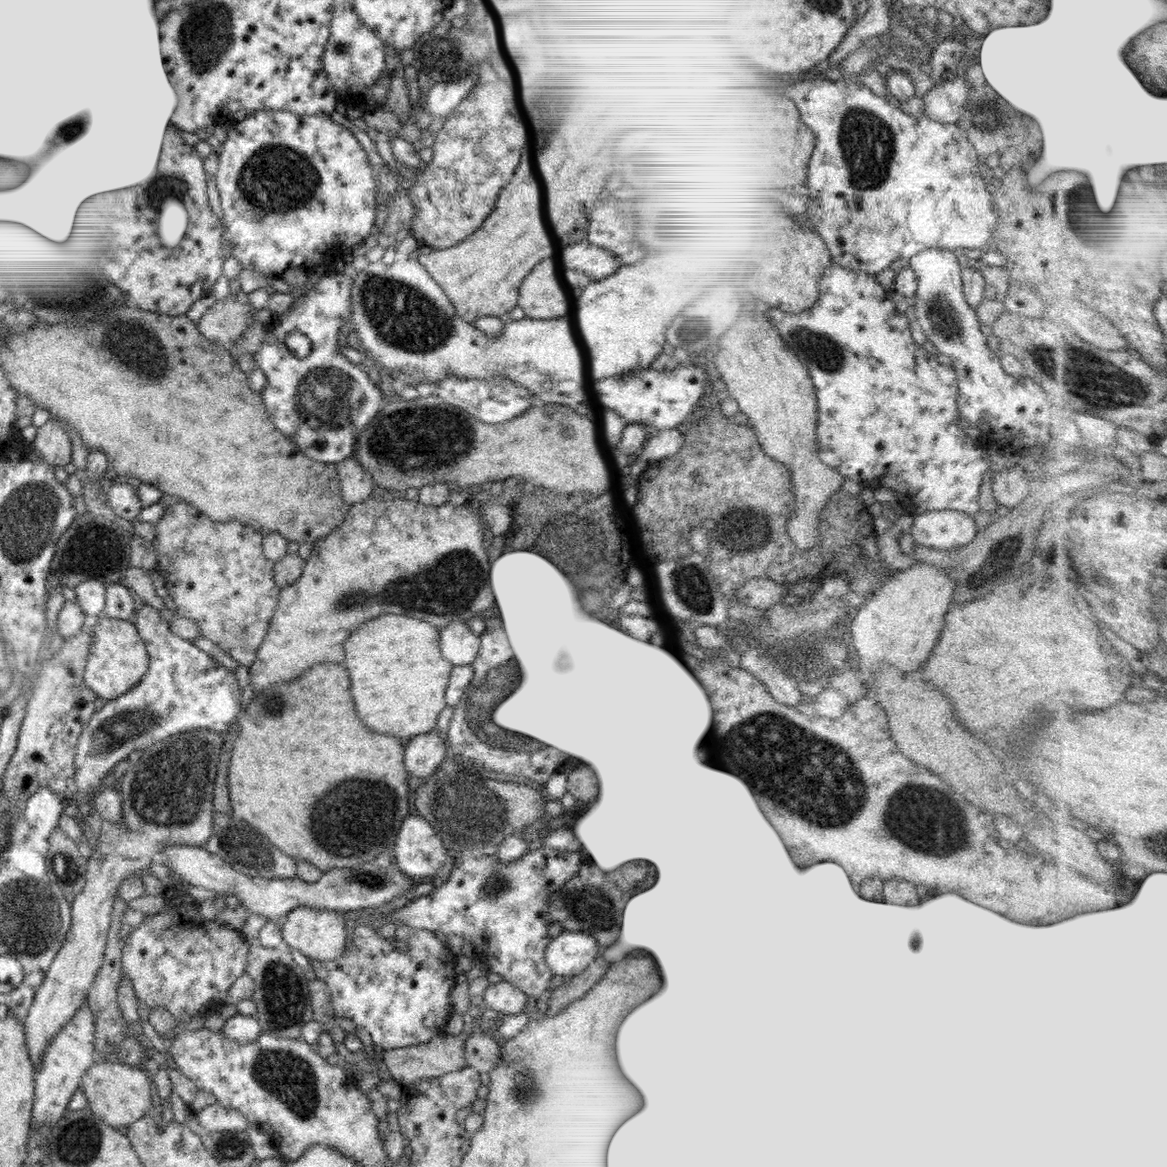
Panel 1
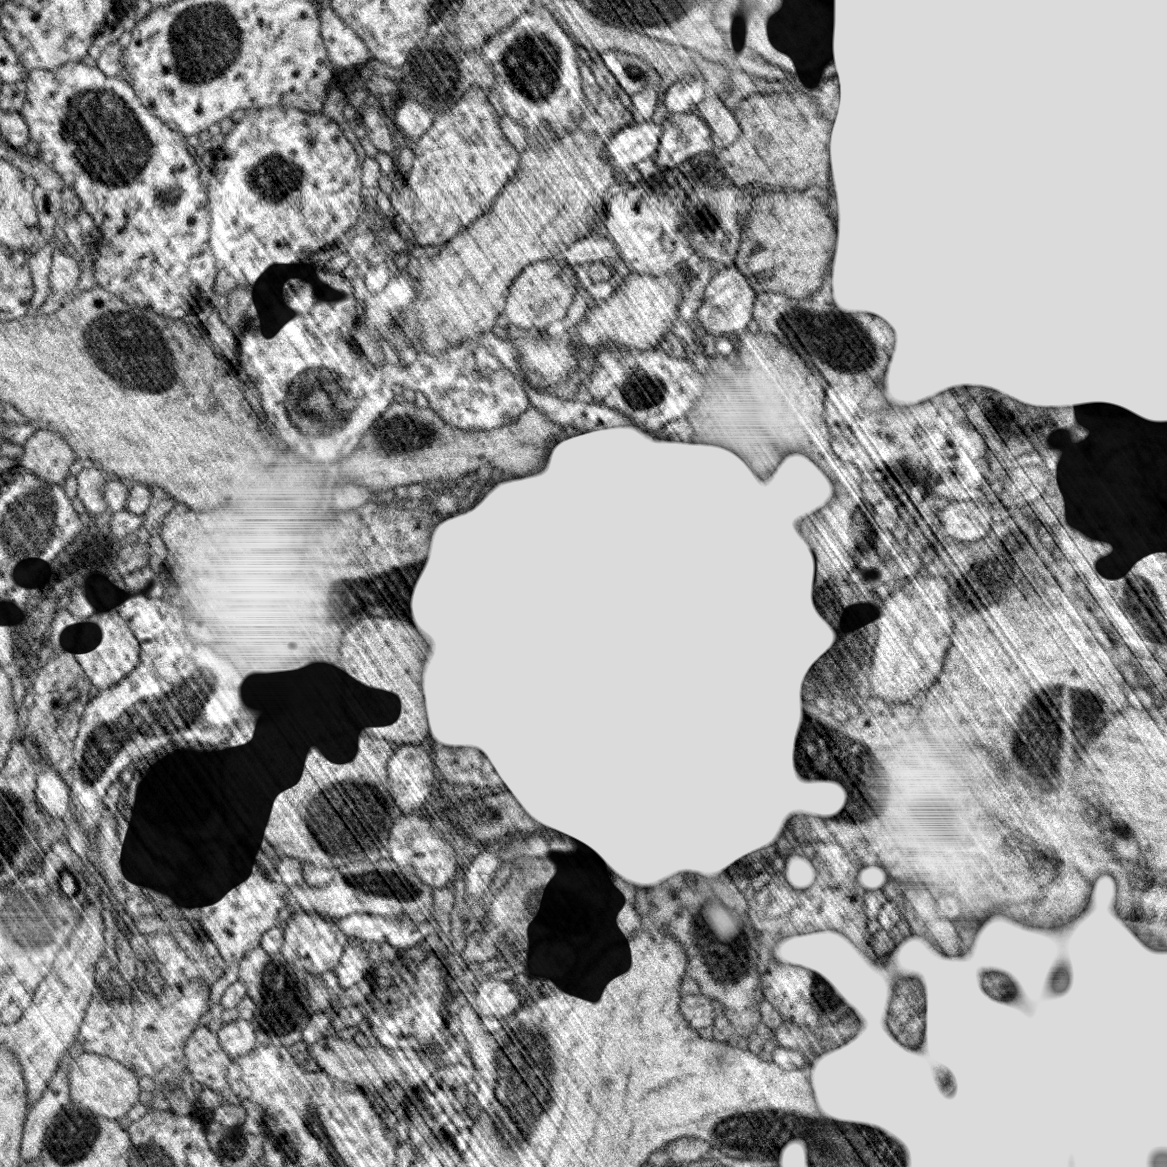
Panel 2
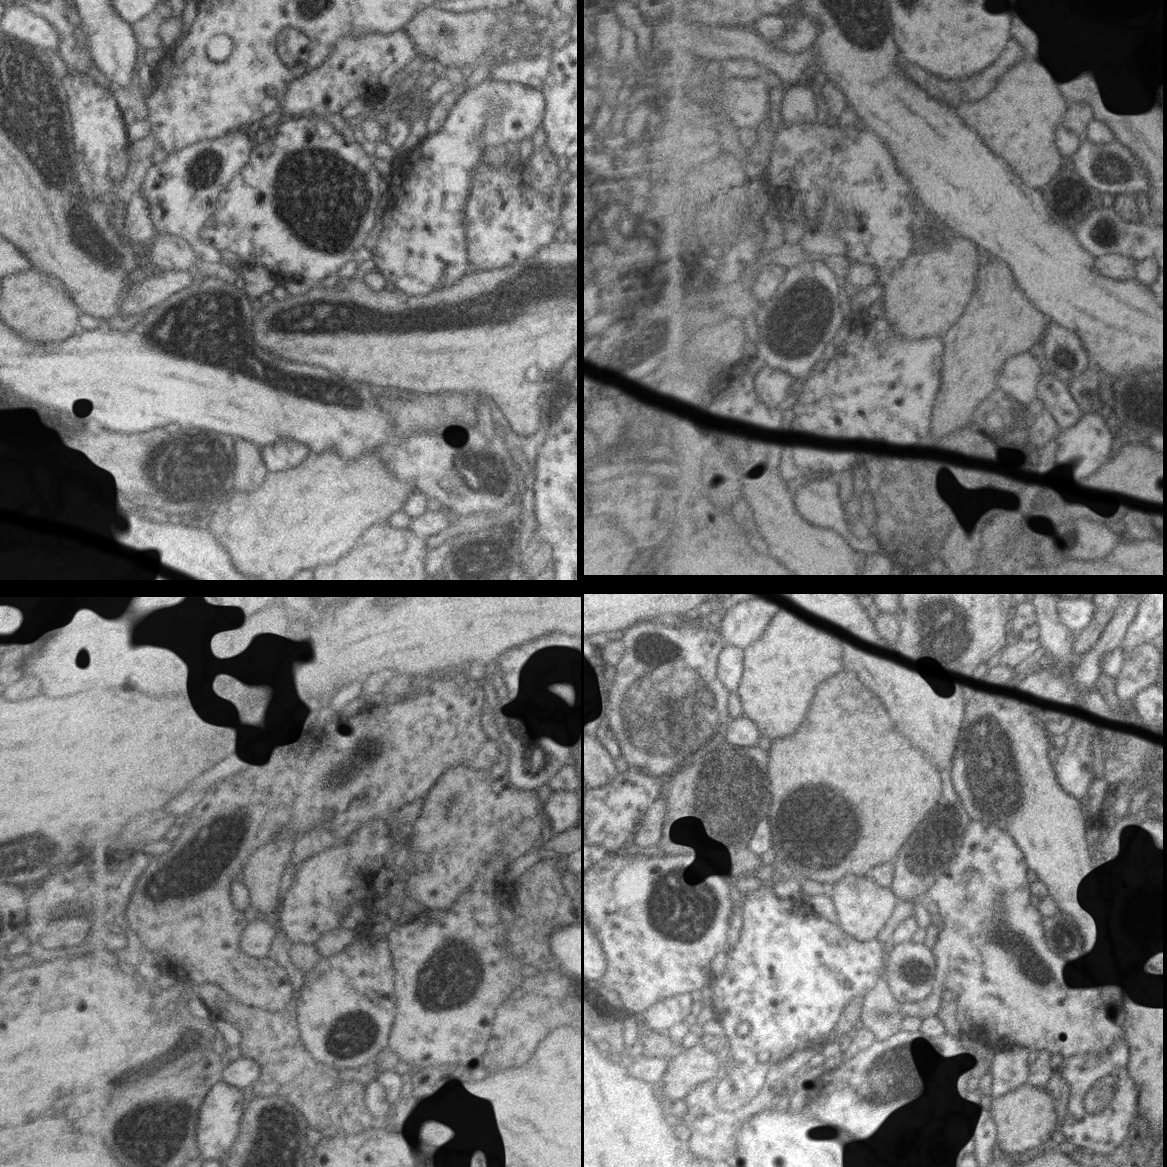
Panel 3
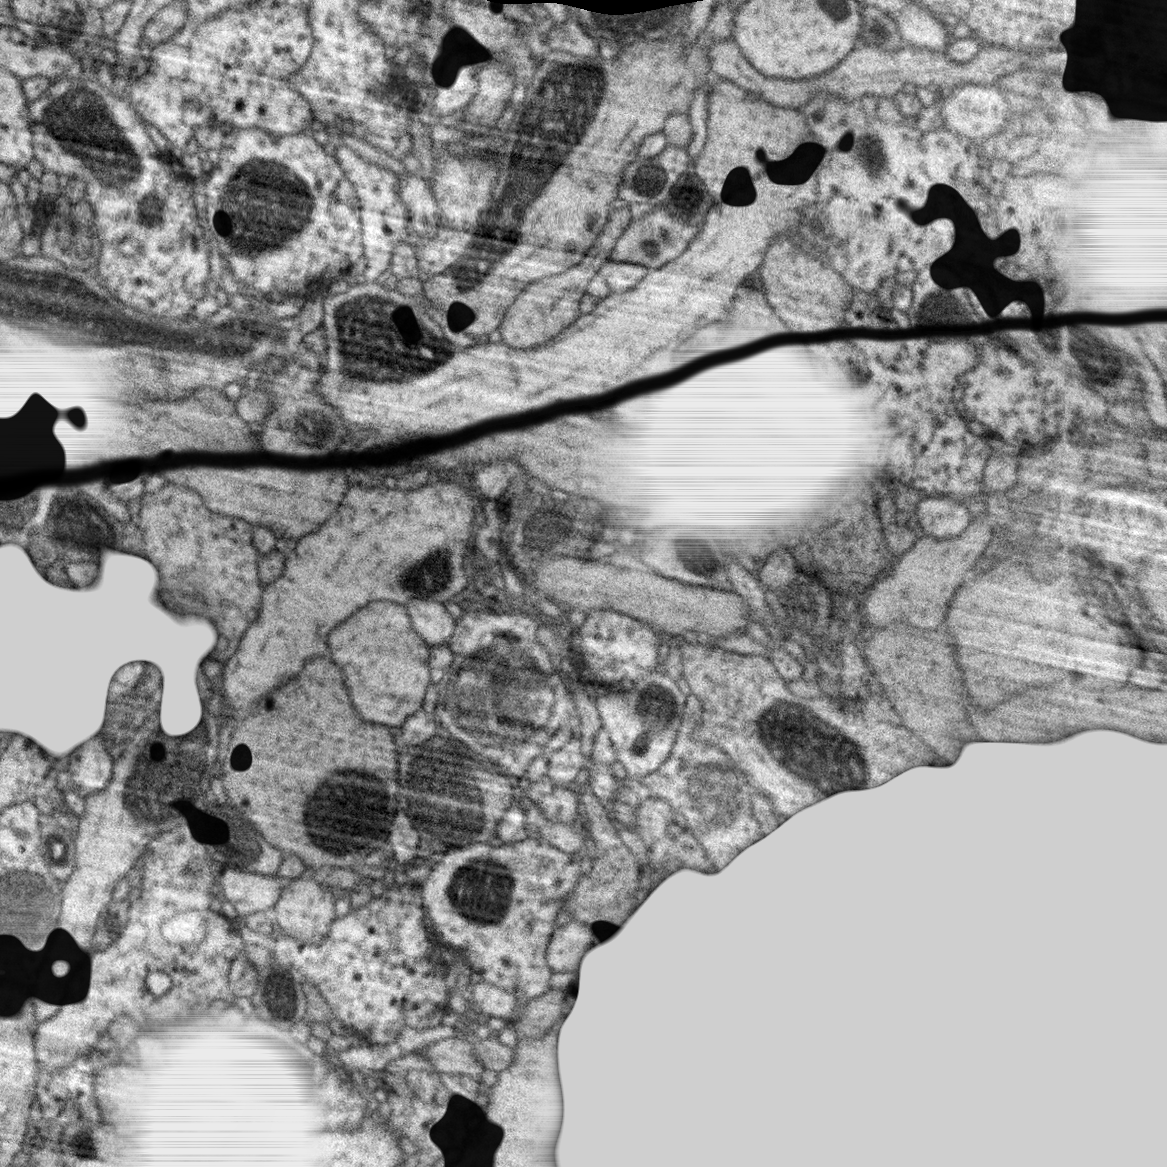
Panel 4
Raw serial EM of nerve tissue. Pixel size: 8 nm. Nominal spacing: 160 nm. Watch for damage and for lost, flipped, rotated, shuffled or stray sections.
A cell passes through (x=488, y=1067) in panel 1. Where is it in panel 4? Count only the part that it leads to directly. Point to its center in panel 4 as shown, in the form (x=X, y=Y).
(x=493, y=1056)

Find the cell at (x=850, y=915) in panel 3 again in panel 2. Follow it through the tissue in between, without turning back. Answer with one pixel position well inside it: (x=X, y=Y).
(x=315, y=946)

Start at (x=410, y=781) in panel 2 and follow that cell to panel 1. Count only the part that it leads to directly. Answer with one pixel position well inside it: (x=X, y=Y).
(x=427, y=751)

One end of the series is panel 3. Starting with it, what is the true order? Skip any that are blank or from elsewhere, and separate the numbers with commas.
3, 4, 1, 2

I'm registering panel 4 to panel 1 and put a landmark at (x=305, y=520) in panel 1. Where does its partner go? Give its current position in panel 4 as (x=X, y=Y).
(x=291, y=501)

